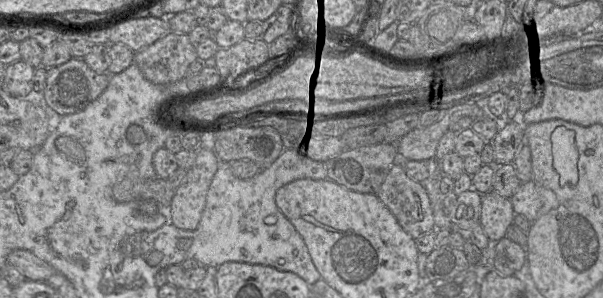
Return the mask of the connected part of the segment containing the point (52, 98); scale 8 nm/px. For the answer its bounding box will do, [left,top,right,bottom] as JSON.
[42,57,109,115]

